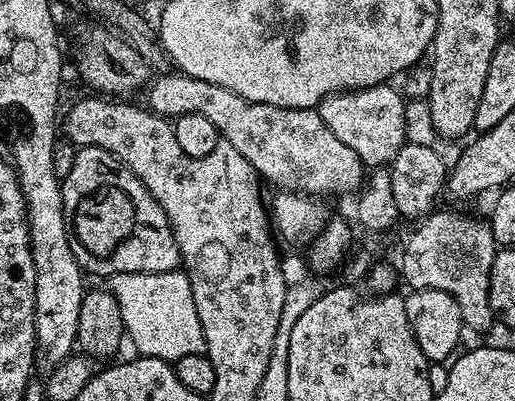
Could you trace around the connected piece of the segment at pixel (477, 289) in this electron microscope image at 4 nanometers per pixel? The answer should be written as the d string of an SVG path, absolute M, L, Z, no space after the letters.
M433 211L419 221L412 237L404 244L398 272L409 289L445 291L461 310L463 327L470 333L484 332L494 317L490 310L490 266L494 266L497 245L487 219L459 216L456 212Z

